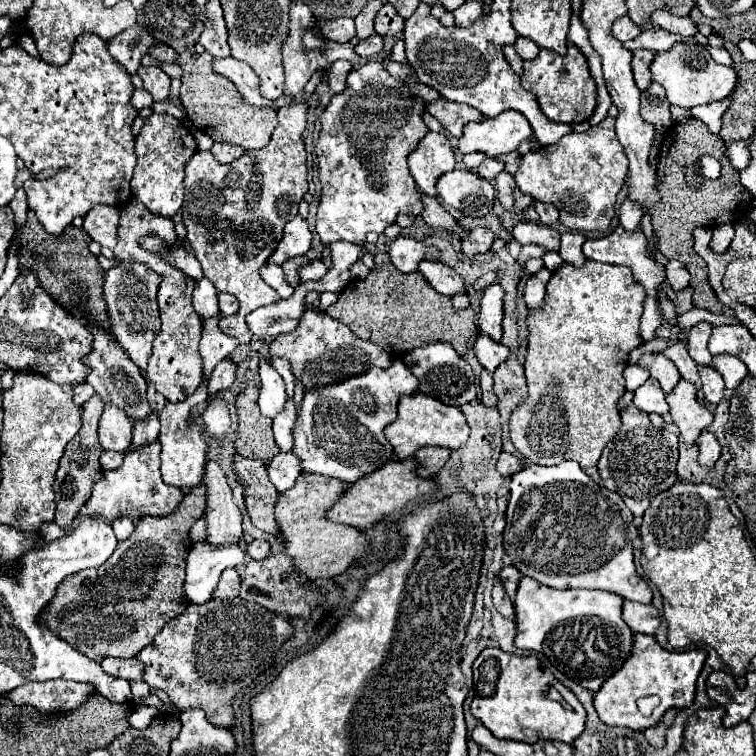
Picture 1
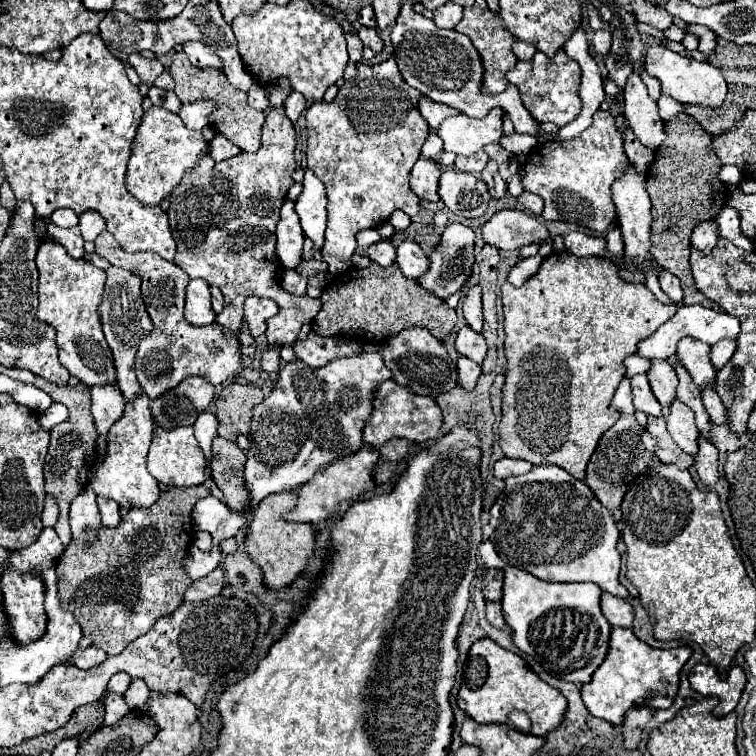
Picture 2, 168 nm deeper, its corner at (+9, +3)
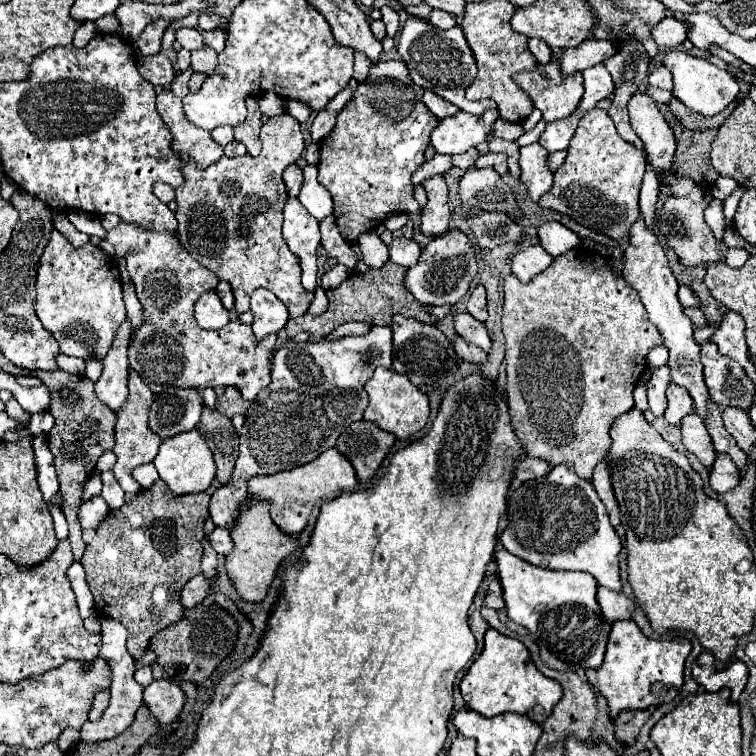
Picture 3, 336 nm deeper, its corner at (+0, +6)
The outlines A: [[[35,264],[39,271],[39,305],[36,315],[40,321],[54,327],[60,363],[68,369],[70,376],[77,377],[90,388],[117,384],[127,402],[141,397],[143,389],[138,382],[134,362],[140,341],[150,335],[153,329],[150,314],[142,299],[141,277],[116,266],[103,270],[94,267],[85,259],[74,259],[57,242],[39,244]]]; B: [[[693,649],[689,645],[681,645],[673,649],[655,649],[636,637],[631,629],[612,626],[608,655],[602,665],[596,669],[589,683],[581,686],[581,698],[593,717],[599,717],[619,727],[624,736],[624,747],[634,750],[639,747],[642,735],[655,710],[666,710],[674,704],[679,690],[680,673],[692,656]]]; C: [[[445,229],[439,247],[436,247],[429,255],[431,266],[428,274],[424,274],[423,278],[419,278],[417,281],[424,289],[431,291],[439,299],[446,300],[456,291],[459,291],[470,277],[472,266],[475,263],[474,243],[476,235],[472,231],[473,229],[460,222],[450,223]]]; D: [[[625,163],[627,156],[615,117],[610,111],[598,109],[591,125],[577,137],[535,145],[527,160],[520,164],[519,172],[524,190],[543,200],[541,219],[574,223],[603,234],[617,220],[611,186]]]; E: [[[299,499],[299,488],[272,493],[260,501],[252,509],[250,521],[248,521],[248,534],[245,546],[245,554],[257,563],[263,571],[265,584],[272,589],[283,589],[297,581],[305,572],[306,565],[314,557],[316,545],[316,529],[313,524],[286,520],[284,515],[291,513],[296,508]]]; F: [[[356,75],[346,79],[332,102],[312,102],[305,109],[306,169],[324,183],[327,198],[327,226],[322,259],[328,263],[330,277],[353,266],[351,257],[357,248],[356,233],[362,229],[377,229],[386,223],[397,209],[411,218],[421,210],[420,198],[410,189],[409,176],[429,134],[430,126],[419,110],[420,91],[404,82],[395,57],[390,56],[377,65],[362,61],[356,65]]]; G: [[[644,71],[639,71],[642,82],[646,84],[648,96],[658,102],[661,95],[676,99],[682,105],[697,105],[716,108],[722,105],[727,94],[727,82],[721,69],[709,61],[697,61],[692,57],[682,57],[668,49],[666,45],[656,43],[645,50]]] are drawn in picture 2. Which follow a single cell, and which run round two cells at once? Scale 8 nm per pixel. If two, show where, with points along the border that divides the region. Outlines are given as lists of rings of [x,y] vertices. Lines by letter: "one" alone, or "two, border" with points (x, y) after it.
A: two, border (105, 270), (106, 277), (96, 311), (101, 331), (113, 354), (113, 367), (117, 383)
B: two, border (654, 710), (647, 706), (635, 706), (626, 712), (620, 727)
C: one
D: one
E: one
F: one
G: two, border (644, 70), (657, 80), (661, 94)

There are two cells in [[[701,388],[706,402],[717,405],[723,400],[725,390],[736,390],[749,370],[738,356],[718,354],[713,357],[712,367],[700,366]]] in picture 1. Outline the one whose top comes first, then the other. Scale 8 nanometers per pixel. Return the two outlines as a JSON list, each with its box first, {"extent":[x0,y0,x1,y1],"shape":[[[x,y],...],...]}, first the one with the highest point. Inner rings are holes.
[{"extent":[712,354,749,390],"shape":[[[718,354],[713,357],[712,368],[715,368],[726,384],[726,390],[736,390],[749,370],[738,356],[733,354]]]},{"extent":[699,366,726,405],"shape":[[[700,366],[699,375],[701,377],[701,388],[706,402],[717,405],[725,396],[726,384],[721,374],[715,368]]]}]

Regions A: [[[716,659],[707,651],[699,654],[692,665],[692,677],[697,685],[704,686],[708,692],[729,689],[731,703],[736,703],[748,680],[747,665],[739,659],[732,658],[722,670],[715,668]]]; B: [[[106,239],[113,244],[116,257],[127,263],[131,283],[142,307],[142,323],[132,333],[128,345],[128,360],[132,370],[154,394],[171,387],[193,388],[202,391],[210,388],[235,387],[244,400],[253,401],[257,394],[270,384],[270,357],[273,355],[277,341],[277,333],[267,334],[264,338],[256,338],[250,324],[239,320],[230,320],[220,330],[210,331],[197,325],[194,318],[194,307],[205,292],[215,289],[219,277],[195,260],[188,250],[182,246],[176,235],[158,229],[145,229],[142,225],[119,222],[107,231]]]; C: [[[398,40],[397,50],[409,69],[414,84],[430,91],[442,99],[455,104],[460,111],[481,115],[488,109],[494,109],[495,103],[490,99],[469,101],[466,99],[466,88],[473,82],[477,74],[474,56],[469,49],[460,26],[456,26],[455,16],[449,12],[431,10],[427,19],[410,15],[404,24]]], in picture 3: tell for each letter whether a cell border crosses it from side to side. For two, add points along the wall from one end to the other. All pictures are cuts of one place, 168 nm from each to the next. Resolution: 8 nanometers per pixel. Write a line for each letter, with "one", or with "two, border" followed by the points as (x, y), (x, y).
A: one
B: one
C: two, border (425, 22), (438, 29), (448, 29), (455, 25)

